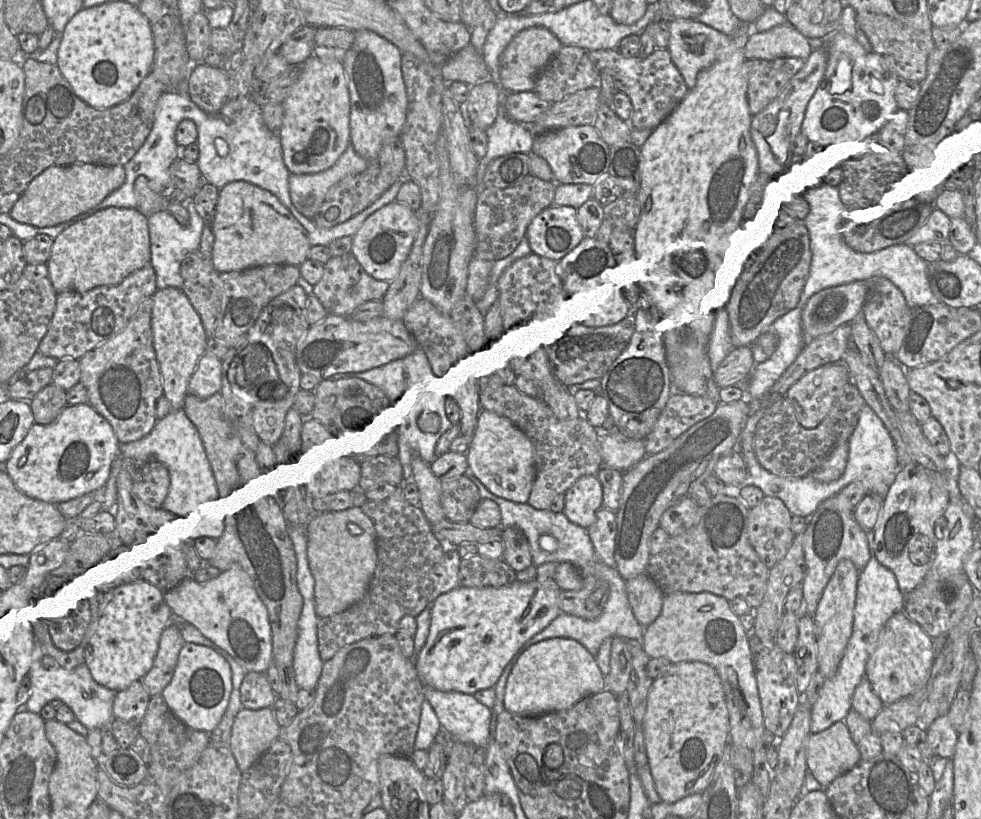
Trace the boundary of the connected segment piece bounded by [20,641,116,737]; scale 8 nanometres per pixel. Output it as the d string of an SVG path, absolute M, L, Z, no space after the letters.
M35 641L29 671L30 686L26 694L20 696L20 701L27 706L39 711L43 699L52 700L51 695L56 695L57 699L63 699L71 707L76 718L67 725L74 731L86 737L87 727L109 727L113 718L112 707L116 692L96 681L85 661L71 668L61 666L57 661L55 666L46 667L43 664L43 647Z

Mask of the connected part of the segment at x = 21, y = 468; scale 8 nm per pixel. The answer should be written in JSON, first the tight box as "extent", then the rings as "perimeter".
{"extent":[5,403,120,505],"perimeter":[[[89,403],[67,405],[52,423],[32,425],[25,438],[14,447],[5,462],[6,473],[26,496],[57,505],[101,490],[110,476],[113,461],[120,456],[120,442],[112,426],[103,416]]]}

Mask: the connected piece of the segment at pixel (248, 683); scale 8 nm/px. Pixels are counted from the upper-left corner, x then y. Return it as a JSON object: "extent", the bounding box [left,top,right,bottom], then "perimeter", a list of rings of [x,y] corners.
{"extent":[240,672,277,710],"perimeter":[[[246,672],[240,686],[240,696],[242,706],[251,710],[272,707],[277,698],[266,672]]]}

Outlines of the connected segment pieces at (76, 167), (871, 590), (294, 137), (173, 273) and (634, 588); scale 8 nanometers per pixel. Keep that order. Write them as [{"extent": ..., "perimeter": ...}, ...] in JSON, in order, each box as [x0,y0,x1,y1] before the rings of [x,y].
[{"extent":[9,164,125,227],"perimeter":[[[73,164],[50,166],[36,176],[15,202],[9,215],[17,222],[35,227],[52,227],[67,222],[100,204],[125,181],[121,165]]]},{"extent":[810,530,905,734],"perimeter":[[[872,530],[866,531],[870,558],[858,577],[852,634],[836,673],[825,679],[820,695],[812,706],[810,724],[812,734],[827,729],[837,721],[844,721],[852,709],[854,690],[865,678],[867,660],[876,647],[885,623],[895,613],[903,611],[905,594],[900,591],[894,574],[876,559],[873,538]]]},{"extent":[278,57,350,174],"perimeter":[[[309,57],[301,65],[296,84],[281,104],[284,118],[278,135],[283,161],[290,174],[315,174],[332,167],[350,144],[350,96],[342,62]]]},{"extent":[148,199,206,289],"perimeter":[[[192,199],[189,202],[181,202],[187,209],[190,220],[189,225],[181,226],[171,213],[159,211],[148,217],[148,229],[151,245],[151,265],[156,274],[157,289],[175,287],[182,289],[181,263],[185,256],[200,247],[200,241],[206,221],[197,213]]]},{"extent":[626,573,665,627],"perimeter":[[[647,573],[627,580],[626,590],[635,618],[643,627],[649,626],[660,615],[665,594]]]}]

